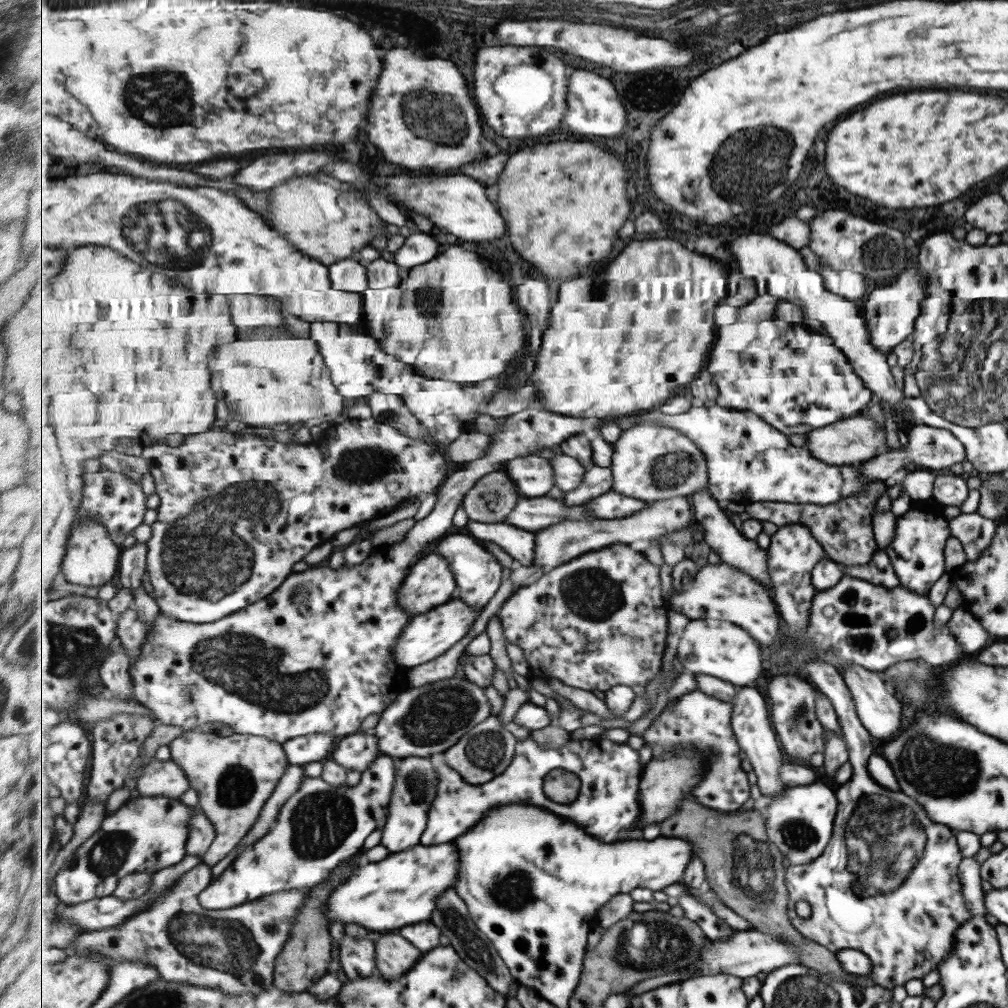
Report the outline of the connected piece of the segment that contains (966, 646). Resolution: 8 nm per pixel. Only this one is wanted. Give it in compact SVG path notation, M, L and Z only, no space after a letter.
M962 607L952 611L946 626L963 652L975 652L987 644L989 634L983 630L979 620L975 620Z

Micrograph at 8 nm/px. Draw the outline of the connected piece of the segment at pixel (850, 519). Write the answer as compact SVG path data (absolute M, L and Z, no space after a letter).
M872 481L865 488L861 488L855 496L847 496L845 500L837 500L833 504L825 504L826 506L769 502L769 504L750 503L746 510L751 516L750 519L771 521L779 527L801 524L809 530L809 534L823 548L825 556L833 562L840 566L865 566L871 560L873 552L879 550L874 541L870 513L885 488L883 481Z

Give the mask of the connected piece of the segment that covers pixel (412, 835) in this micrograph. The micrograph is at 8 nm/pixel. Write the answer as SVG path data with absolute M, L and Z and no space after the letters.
M409 756L397 760L398 778L391 801L388 805L387 822L384 826L382 846L389 854L401 853L411 846L417 847L422 842L430 818L431 805L437 797L438 773L432 757Z

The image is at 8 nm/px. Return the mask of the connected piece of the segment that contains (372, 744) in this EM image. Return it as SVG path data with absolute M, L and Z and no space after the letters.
M361 733L341 738L331 758L345 769L355 769L361 774L371 768L373 761L381 757L375 736L361 736Z

